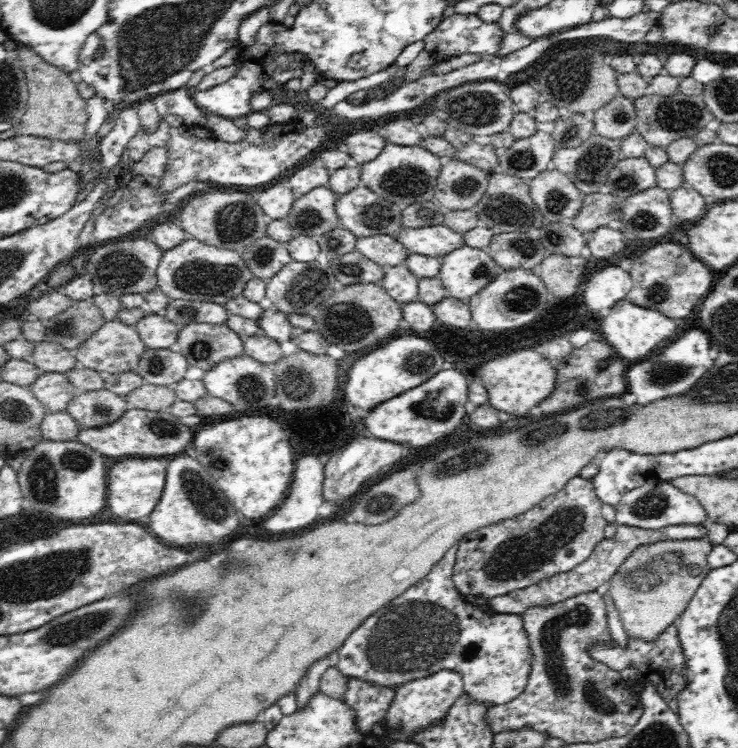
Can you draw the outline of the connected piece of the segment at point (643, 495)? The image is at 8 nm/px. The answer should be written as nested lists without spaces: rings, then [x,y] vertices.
[[[668,481],[648,482],[628,491],[615,506],[616,524],[654,529],[672,525],[708,523],[707,512],[700,501],[691,494],[682,492]]]

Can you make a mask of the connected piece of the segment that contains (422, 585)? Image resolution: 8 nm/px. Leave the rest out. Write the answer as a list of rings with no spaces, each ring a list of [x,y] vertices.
[[[458,544],[452,546],[414,586],[407,588],[388,606],[369,616],[336,650],[334,666],[344,675],[394,687],[427,678],[441,670],[462,673],[463,692],[476,701],[493,705],[506,704],[520,696],[530,676],[530,641],[524,631],[524,619],[517,614],[504,614],[482,610],[470,604],[453,583]]]

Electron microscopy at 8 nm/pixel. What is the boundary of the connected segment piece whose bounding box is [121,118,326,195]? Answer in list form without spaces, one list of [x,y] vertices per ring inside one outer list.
[[[162,120],[151,132],[146,133],[140,127],[122,152],[121,162],[126,170],[130,169],[134,162],[145,151],[156,146],[166,146],[170,149],[168,167],[162,175],[159,187],[160,195],[168,195],[177,187],[188,182],[207,180],[224,186],[262,186],[262,184],[274,184],[281,181],[282,174],[298,166],[304,158],[317,152],[317,147],[326,138],[324,126],[306,126],[298,120],[284,124],[271,124],[259,129],[248,129],[246,136],[238,142],[224,142],[206,132],[197,125],[171,126]]]

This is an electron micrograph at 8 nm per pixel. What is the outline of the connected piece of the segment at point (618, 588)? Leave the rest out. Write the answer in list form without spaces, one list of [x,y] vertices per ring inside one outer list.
[[[687,539],[682,541],[664,540],[646,544],[630,553],[628,558],[617,568],[617,572],[606,582],[606,590],[613,599],[619,618],[628,637],[653,641],[681,616],[690,599],[694,596],[709,568],[707,556],[713,545],[705,539]]]

